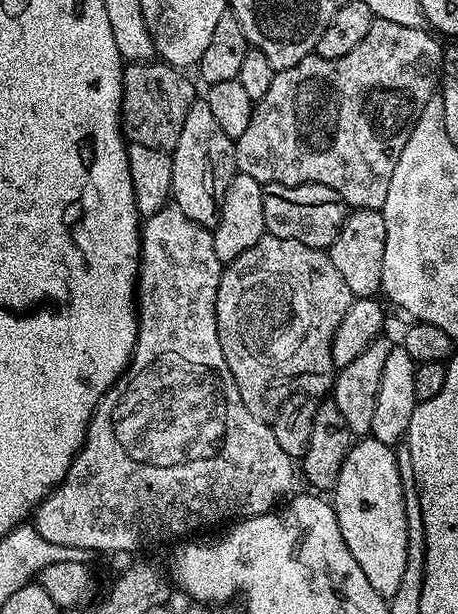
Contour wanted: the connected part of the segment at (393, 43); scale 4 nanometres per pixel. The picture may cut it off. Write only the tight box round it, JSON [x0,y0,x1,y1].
[234,18,442,210]

